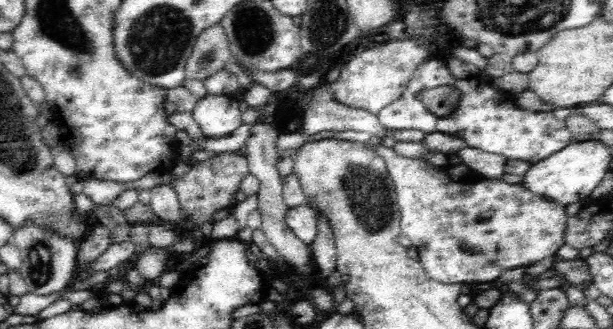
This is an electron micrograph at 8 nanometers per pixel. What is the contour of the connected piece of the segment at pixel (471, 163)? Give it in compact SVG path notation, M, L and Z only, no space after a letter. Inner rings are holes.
M468 145L457 151L454 158L454 162L459 162L465 170L486 178L504 175L504 165L508 160L506 156L482 152Z

